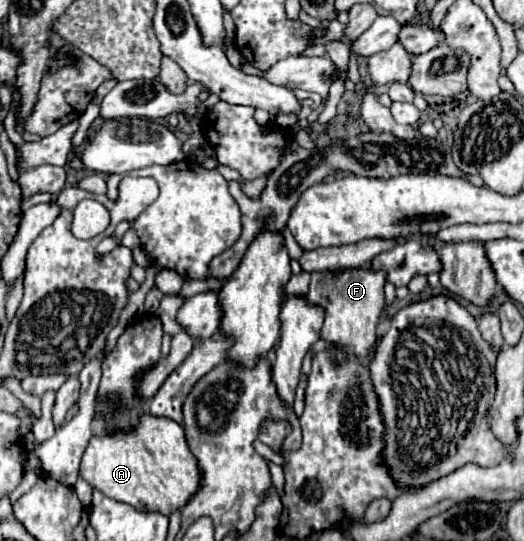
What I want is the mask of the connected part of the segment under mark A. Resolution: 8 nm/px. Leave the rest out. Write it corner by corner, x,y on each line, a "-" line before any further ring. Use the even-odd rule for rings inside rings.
144,414
134,432
92,436
80,466
80,476
106,496
126,502
136,510
150,510
170,516
200,490
202,470
190,452
184,428
174,420

